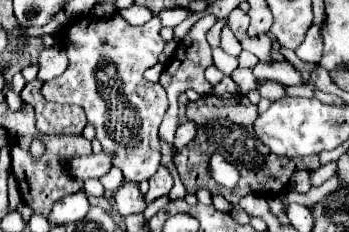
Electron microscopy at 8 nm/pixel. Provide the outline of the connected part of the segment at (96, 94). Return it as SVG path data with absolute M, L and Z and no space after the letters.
M123 16L81 18L63 32L69 68L45 82L41 94L51 102L81 106L87 122L95 126L103 152L113 156L113 166L123 172L127 182L149 180L161 164L161 144L157 128L167 112L165 90L161 84L147 82L143 72L157 64L163 52L161 20L155 16L143 26L131 26Z

